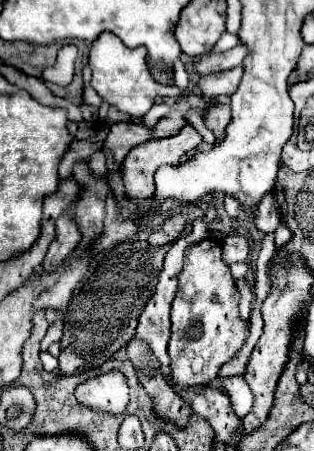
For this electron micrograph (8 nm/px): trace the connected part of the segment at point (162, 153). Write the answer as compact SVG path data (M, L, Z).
M183 126L183 130L179 130L179 134L175 136L167 136L167 138L161 138L161 140L147 140L143 144L137 144L129 150L129 154L125 156L123 160L123 166L121 166L121 174L123 174L123 184L125 184L125 192L127 196L131 198L131 202L135 206L141 206L143 210L147 210L151 206L151 196L155 192L155 182L153 182L153 174L157 172L159 166L163 164L179 164L181 158L189 152L193 152L199 144L203 142L201 134L191 126Z

